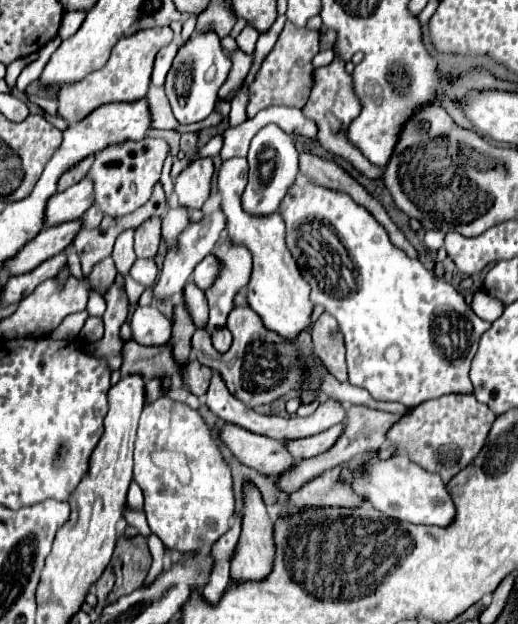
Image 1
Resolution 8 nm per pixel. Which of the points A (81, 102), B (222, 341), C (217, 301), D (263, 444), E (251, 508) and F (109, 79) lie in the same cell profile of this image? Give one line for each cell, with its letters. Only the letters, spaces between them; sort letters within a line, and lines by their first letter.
A F
B
C
D
E

